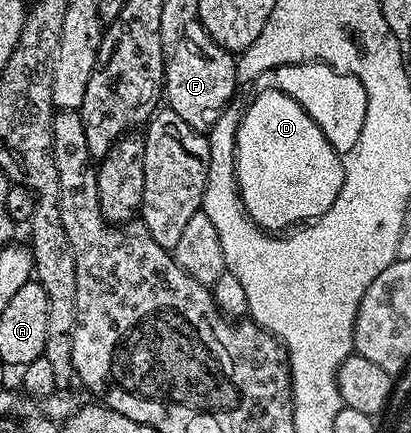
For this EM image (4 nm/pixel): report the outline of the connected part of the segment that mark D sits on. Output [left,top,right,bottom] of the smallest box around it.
[236,86,345,234]

